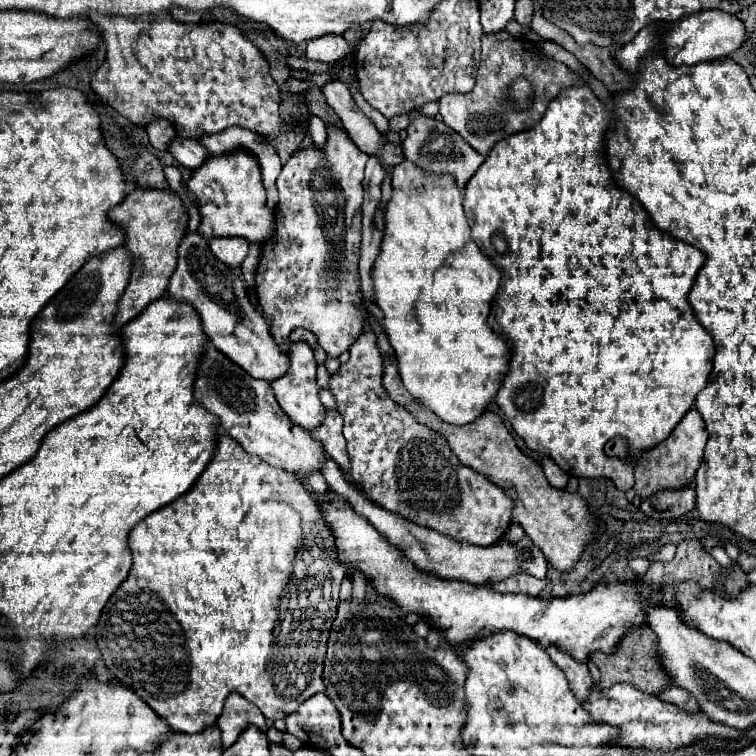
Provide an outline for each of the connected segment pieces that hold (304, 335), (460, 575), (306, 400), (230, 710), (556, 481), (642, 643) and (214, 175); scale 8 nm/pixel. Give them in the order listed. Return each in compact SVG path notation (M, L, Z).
M293 329L291 335L289 335L289 341L307 341L309 345L315 345L315 335L307 329Z
M327 457L321 463L321 475L325 477L329 489L335 495L343 497L351 505L351 509L355 513L365 517L389 543L397 545L401 555L409 557L409 561L419 571L435 573L441 579L467 581L467 583L473 583L473 585L483 585L487 581L501 581L501 579L505 579L509 575L515 575L515 573L529 573L529 575L533 575L537 579L545 577L547 561L545 561L545 555L535 545L519 545L517 547L517 543L507 543L505 539L499 541L499 543L493 543L489 547L477 547L477 545L469 545L469 543L459 543L459 541L453 541L453 539L449 539L445 535L439 535L437 531L429 531L425 527L417 527L415 523L409 523L407 519L401 519L399 515L387 513L381 505L377 505L371 499L367 499L367 495L357 485L347 481L343 477L341 467L331 457Z
M289 343L287 355L289 355L289 361L291 361L289 371L287 371L283 377L275 379L275 381L271 383L271 387L273 387L275 399L277 399L279 407L285 411L285 415L287 415L293 423L297 423L299 427L311 431L311 429L315 429L315 427L323 421L323 411L325 411L325 407L321 405L319 395L317 395L317 391L319 391L319 385L317 385L317 381L315 381L317 363L315 363L313 351L311 351L311 347L309 347L307 343Z
M233 691L233 695L229 695L229 699L225 699L221 719L217 719L217 725L223 733L223 747L233 745L237 741L239 733L249 723L257 725L261 731L267 731L267 721L261 715L261 711L257 707L253 707L253 703L249 703L245 697L237 695L237 691Z
M545 457L545 459L541 461L541 469L545 471L545 477L547 477L547 481L551 483L551 487L563 489L563 487L567 485L567 481L569 481L569 475L567 475L567 473L563 473L563 471L557 467L557 463L555 463L553 459Z
M639 625L639 627L629 629L629 633L625 633L621 637L621 641L615 645L615 649L611 653L595 651L595 653L589 655L589 661L593 661L601 671L601 681L599 681L601 689L607 689L607 687L615 685L615 683L631 683L639 691L657 693L657 691L661 691L663 687L669 685L669 677L657 665L657 659L655 659L655 635L647 625Z
M235 149L225 155L209 155L207 161L191 171L187 189L197 197L201 223L197 233L205 239L213 237L245 237L249 241L265 241L273 233L273 211L265 207L265 187L261 183L261 167L257 157L247 149Z

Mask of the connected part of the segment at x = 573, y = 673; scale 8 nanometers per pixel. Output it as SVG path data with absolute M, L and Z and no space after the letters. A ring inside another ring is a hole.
M549 645L545 651L547 651L547 655L553 659L553 663L565 673L565 677L567 677L567 681L569 681L569 687L571 687L571 691L575 693L575 697L577 697L579 701L585 699L589 687L593 685L587 665L575 661L567 651L559 649L557 645Z

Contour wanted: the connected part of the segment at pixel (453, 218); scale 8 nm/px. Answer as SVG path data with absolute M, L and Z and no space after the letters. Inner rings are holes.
M403 159L393 169L393 195L383 215L385 229L381 251L371 271L375 289L373 303L383 311L381 327L395 351L401 381L417 403L429 407L443 421L453 425L471 423L497 393L499 379L509 363L507 343L487 325L489 307L499 289L501 273L473 243L463 213L463 191L451 175L431 175Z

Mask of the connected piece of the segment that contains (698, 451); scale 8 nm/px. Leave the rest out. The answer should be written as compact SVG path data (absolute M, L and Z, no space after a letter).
M689 409L687 415L681 419L679 427L673 429L673 433L657 447L653 447L651 451L643 453L637 469L635 469L635 493L643 499L647 495L653 495L661 489L673 489L673 487L685 487L691 485L695 479L695 471L699 467L701 455L703 455L703 447L707 443L707 429L705 429L705 421L699 415L699 411Z

